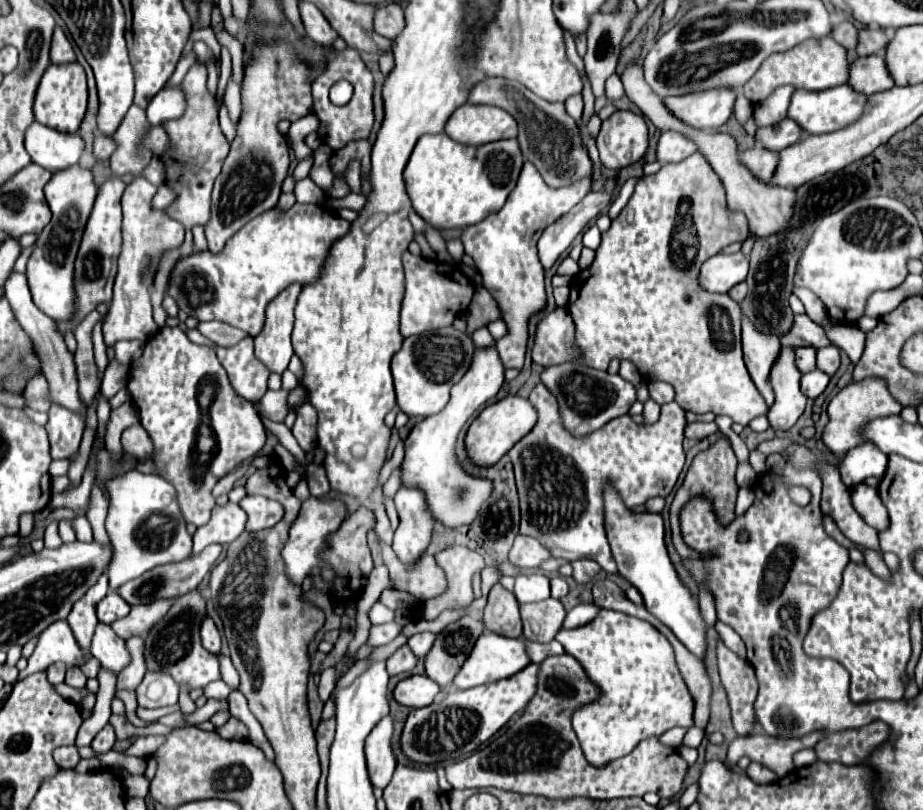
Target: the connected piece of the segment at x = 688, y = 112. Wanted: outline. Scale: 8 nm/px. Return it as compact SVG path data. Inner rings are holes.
M723 86L705 92L669 96L665 98L665 104L669 104L669 110L677 118L693 124L695 128L709 130L709 128L719 128L729 120L735 98L737 98L737 88Z

